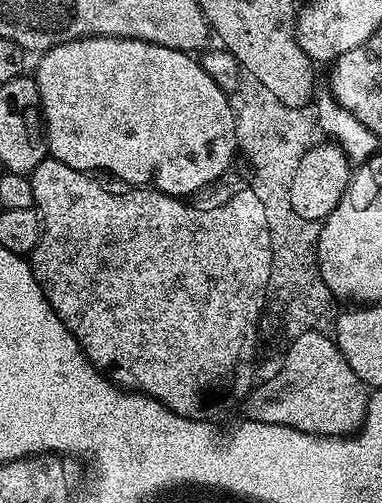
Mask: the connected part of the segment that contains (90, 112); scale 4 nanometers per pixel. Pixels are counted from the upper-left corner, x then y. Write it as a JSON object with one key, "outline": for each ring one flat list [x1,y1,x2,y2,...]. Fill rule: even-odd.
{"outline":[[92,35,86,39,76,39,67,41,63,45,55,45,38,59,41,60,37,63,35,78,41,98,45,142,49,145,49,155,63,161,63,165,71,165,71,169,86,173,106,171,107,174,122,179,125,182,122,184,148,187,154,191,162,191,164,195,193,197,204,192,205,188,220,177,224,170,233,163,234,155,237,152,237,137,230,96,227,94,226,88,215,85,215,81,211,81,211,77,207,77,200,62,190,52,176,51,170,47,138,39,116,39,115,37]]}

